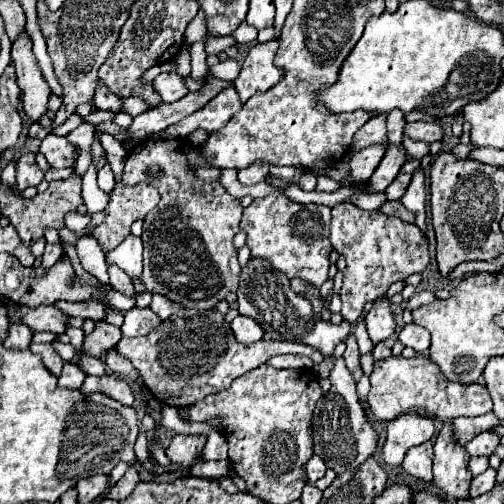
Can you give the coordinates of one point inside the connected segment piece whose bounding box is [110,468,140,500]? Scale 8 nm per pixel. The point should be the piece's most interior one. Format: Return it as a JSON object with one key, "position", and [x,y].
{"position":[127,483]}

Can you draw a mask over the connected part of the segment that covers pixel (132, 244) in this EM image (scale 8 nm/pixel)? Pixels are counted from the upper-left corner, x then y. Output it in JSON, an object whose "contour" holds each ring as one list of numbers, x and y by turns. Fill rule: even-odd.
{"contour":[[134,234,126,236,116,248,106,252,106,264,122,268,128,276,140,276,142,272,142,240]]}

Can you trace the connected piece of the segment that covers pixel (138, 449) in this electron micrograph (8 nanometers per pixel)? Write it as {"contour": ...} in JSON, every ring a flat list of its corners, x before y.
{"contour":[[144,432,138,434,135,446,136,457,143,463,145,469,154,474,152,462,150,461,150,454,148,452,148,439]]}

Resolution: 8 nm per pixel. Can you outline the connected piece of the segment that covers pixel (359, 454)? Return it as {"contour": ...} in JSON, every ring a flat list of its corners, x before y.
{"contour":[[338,358,330,370,332,388,318,400,314,418,312,418,312,430,314,430,314,454,320,456,328,468,332,468,336,474,340,472,356,472,368,456,376,452,378,446,378,434,372,428,366,410,362,408,358,394,356,394,356,382,352,380,352,374,348,372,344,358]]}

